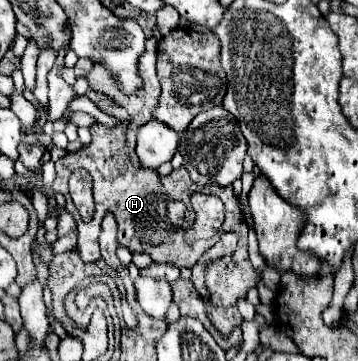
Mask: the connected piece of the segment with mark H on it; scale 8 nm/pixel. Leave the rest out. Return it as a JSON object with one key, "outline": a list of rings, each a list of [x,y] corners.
{"outline":[[[148,38],[148,40],[146,40],[146,50],[142,52],[142,58],[138,58],[138,72],[142,74],[142,80],[144,80],[142,90],[138,90],[138,94],[122,94],[120,98],[116,98],[118,104],[128,110],[130,118],[128,118],[126,122],[122,122],[120,126],[116,126],[116,128],[104,128],[104,126],[100,126],[100,124],[92,126],[92,130],[90,130],[90,132],[92,132],[92,142],[90,142],[88,146],[80,148],[78,152],[68,152],[64,158],[56,160],[56,180],[54,180],[54,186],[52,186],[52,188],[54,188],[56,192],[62,192],[62,194],[66,196],[66,206],[74,206],[74,202],[72,202],[72,198],[70,198],[70,194],[68,194],[68,176],[70,176],[72,172],[84,168],[84,170],[90,172],[90,176],[92,176],[92,180],[94,180],[96,214],[94,214],[94,218],[92,218],[90,222],[82,222],[80,218],[76,218],[76,224],[78,224],[78,246],[76,246],[76,248],[78,248],[78,254],[80,254],[80,258],[82,258],[84,262],[96,262],[96,260],[101,258],[99,247],[100,220],[102,220],[104,214],[108,212],[108,198],[112,198],[110,210],[114,212],[114,216],[116,216],[116,220],[118,220],[118,242],[120,242],[120,246],[124,246],[124,248],[128,248],[128,250],[132,250],[132,252],[146,252],[146,254],[152,256],[154,262],[166,262],[166,264],[176,264],[176,266],[180,266],[180,268],[192,268],[210,246],[214,245],[210,240],[196,240],[192,242],[192,244],[188,244],[188,242],[184,240],[184,232],[174,228],[177,227],[186,230],[191,225],[190,216],[192,206],[190,194],[192,194],[194,190],[198,190],[198,188],[196,188],[196,184],[192,184],[192,180],[190,180],[190,176],[188,176],[188,170],[186,170],[184,166],[181,166],[179,169],[173,170],[168,176],[158,176],[156,170],[150,170],[150,168],[146,168],[146,166],[142,166],[142,164],[138,162],[138,156],[135,152],[138,128],[140,128],[142,124],[146,124],[146,120],[153,119],[153,116],[148,118],[148,114],[152,114],[152,108],[156,106],[156,100],[158,100],[158,96],[160,96],[160,82],[158,82],[158,78],[156,78],[156,68],[154,68],[154,64],[156,64],[156,44],[158,44],[158,42],[156,42],[154,38]]]}

